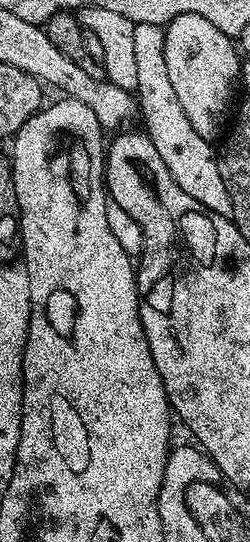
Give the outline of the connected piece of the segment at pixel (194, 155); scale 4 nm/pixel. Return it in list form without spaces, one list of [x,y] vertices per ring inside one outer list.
[[[137,23],[134,29],[134,54],[138,65],[138,85],[134,95],[138,100],[139,118],[144,118],[143,130],[150,137],[154,149],[158,149],[158,157],[166,161],[166,169],[206,209],[219,215],[231,216],[230,193],[226,193],[226,185],[222,181],[222,173],[218,169],[218,155],[212,151],[212,143],[194,133],[194,125],[182,113],[182,105],[174,94],[174,84],[170,81],[170,73],[166,73],[166,37],[165,28],[158,25]]]

